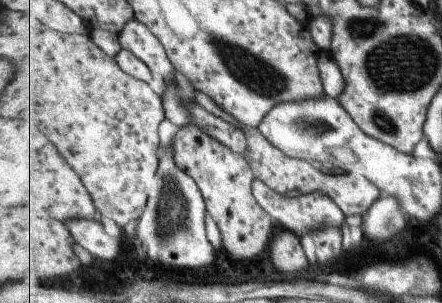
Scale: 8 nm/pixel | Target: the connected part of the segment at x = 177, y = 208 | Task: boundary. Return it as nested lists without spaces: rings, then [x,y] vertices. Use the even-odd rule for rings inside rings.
[[[173,144],[160,156],[155,182],[149,188],[150,198],[146,211],[138,220],[137,234],[146,246],[144,250],[157,266],[178,268],[201,268],[209,266],[213,258],[213,244],[207,238],[205,216],[208,208],[202,190],[195,179],[177,166]]]

